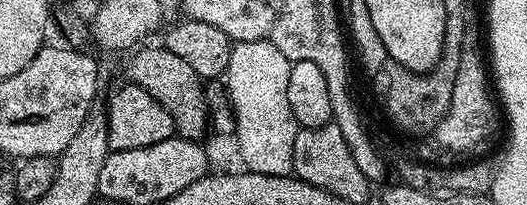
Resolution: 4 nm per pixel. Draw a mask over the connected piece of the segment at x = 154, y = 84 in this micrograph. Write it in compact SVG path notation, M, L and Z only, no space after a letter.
M139 47L130 54L131 62L127 65L126 80L132 85L140 85L145 91L149 91L149 95L153 95L153 99L157 99L157 103L161 103L161 107L165 107L165 111L169 111L169 115L175 124L175 133L178 136L189 139L190 141L202 142L203 136L209 133L209 116L207 111L206 91L204 78L197 75L197 71L193 71L193 67L189 67L189 63L185 63L185 59L181 59L181 55L173 55L173 51L156 47L156 49L143 49Z

